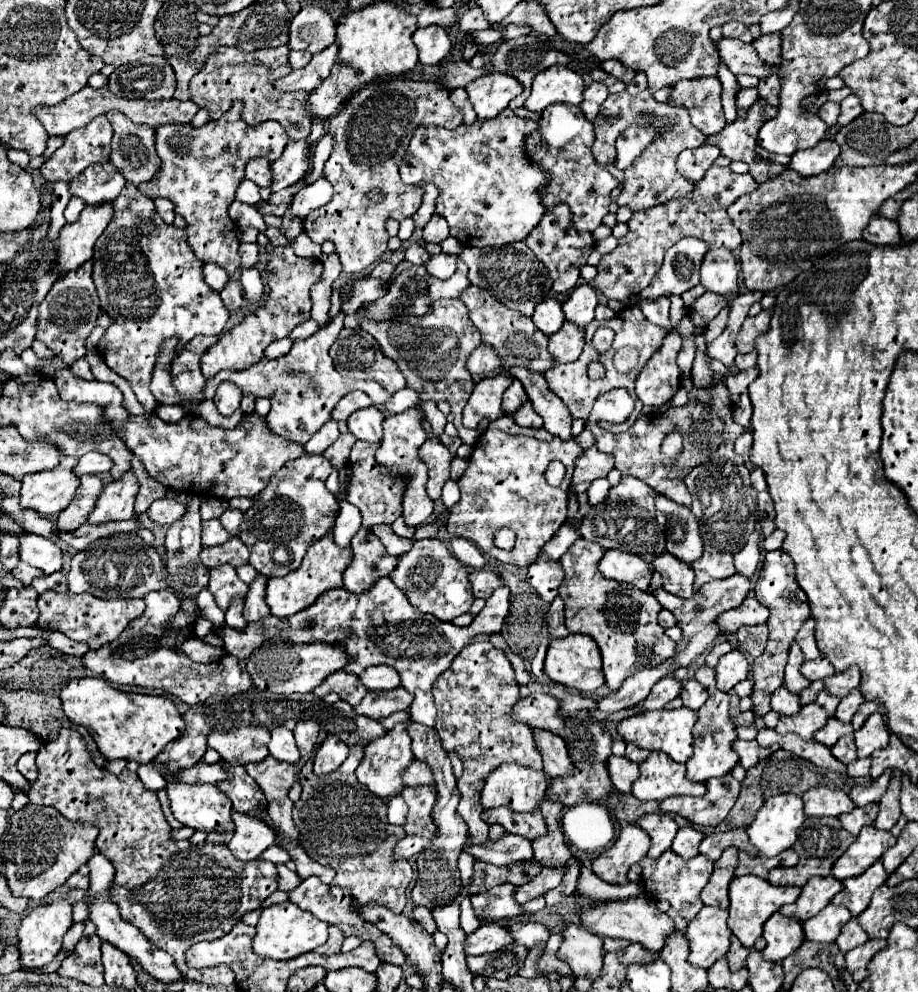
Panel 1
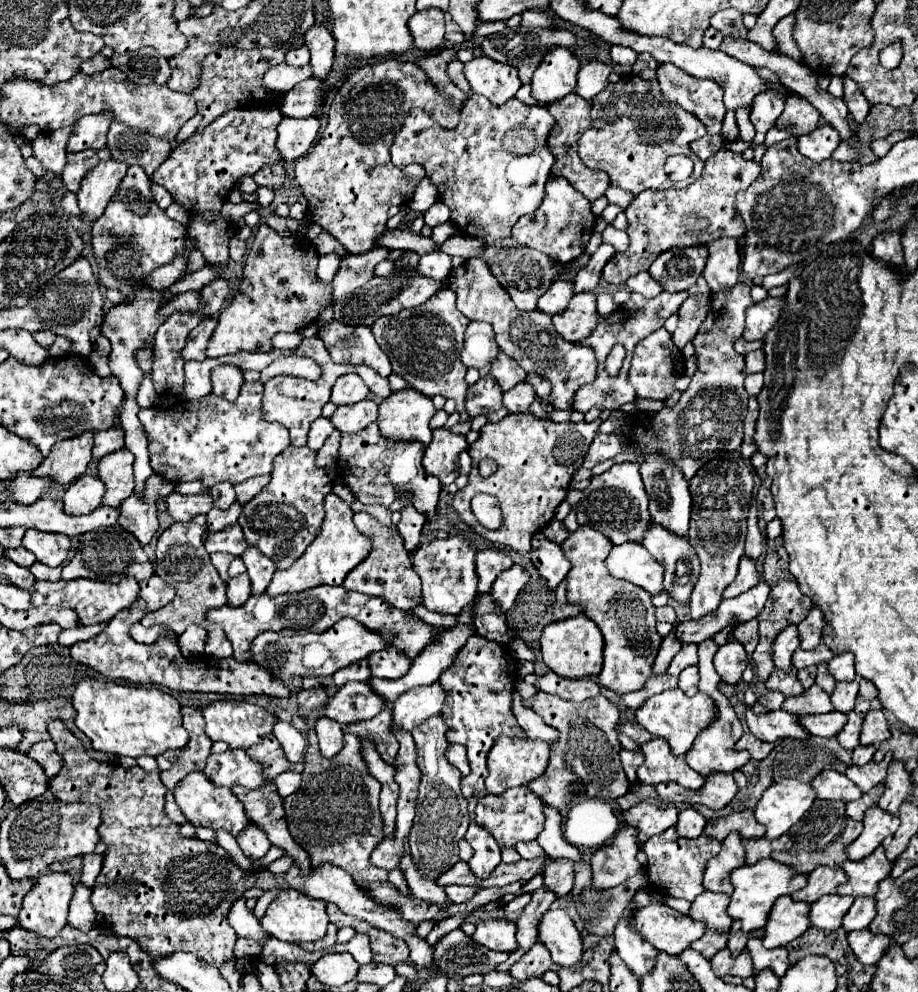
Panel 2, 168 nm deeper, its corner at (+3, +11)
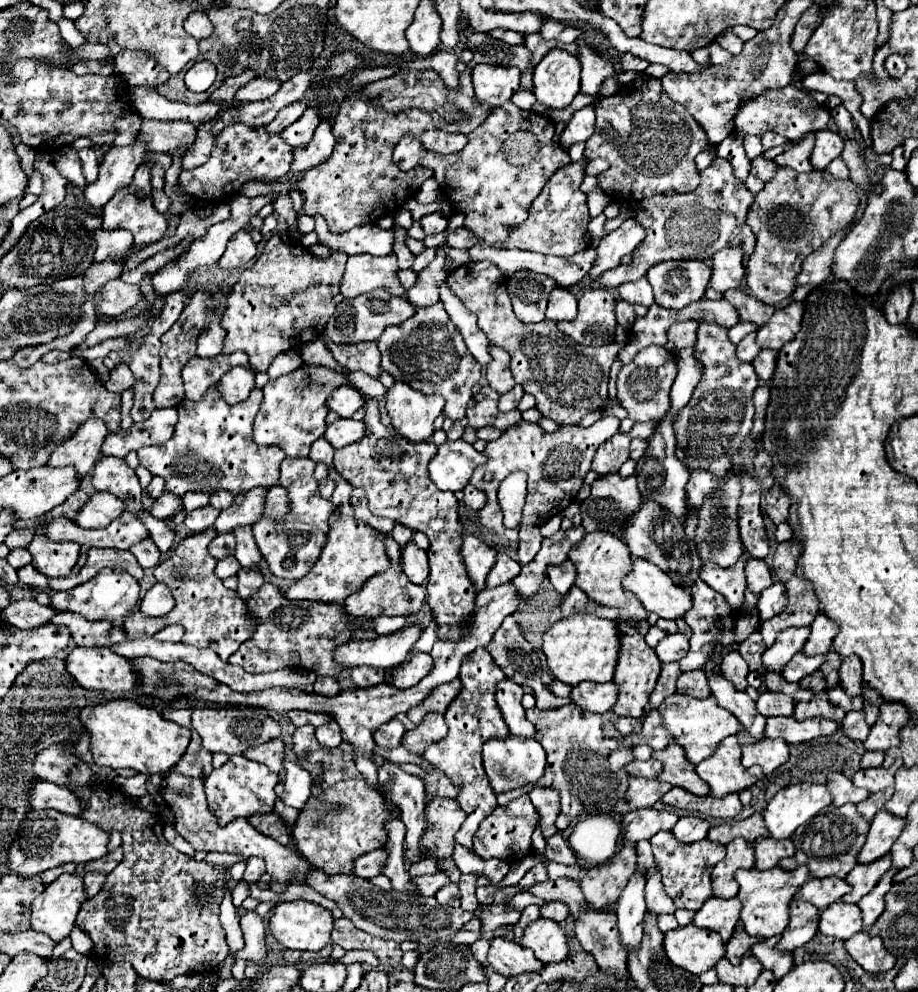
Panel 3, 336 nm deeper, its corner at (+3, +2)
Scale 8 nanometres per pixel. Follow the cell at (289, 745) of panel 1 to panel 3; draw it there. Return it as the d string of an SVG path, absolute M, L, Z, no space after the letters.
M287 755L283 759L283 769L285 769L285 793L281 799L285 805L301 809L311 795L311 777L297 761L291 761Z

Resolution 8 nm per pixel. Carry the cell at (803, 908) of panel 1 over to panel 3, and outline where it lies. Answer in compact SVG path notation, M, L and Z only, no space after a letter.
M829 877L829 879L809 879L801 891L795 895L795 899L799 901L807 901L811 905L815 905L821 911L825 911L831 903L839 901L845 893L849 893L849 885L845 883L845 879L837 879L837 877Z

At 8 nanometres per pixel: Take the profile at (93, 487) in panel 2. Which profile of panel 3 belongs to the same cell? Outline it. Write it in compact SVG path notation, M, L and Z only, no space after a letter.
M93 493L89 501L77 511L75 523L83 529L101 529L107 527L115 517L125 511L125 505L111 493Z

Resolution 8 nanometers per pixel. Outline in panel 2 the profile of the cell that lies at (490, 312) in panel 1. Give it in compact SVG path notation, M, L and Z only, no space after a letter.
M469 258L459 268L451 272L447 278L447 286L457 294L457 308L469 318L469 320L483 320L489 322L495 330L495 340L499 348L517 360L517 364L525 372L535 372L551 382L551 396L549 404L555 410L569 410L573 408L575 392L583 386L595 380L597 376L597 358L591 346L583 346L579 342L567 342L563 340L553 322L551 316L539 310L533 312L521 312L515 308L511 296L501 288L497 278L489 272L489 266L483 258Z

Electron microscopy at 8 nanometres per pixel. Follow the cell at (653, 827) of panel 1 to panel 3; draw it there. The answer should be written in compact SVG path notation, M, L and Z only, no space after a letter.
M637 809L623 815L623 821L621 821L623 837L631 843L637 843L641 839L651 839L657 831L671 831L677 819L679 817L671 811Z

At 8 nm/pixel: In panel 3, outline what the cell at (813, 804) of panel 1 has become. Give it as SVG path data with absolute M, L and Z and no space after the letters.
M829 773L827 777L827 789L833 797L833 805L835 807L841 807L845 803L859 803L859 801L865 801L869 797L869 791L865 789L855 789L851 779L841 775L841 773Z

